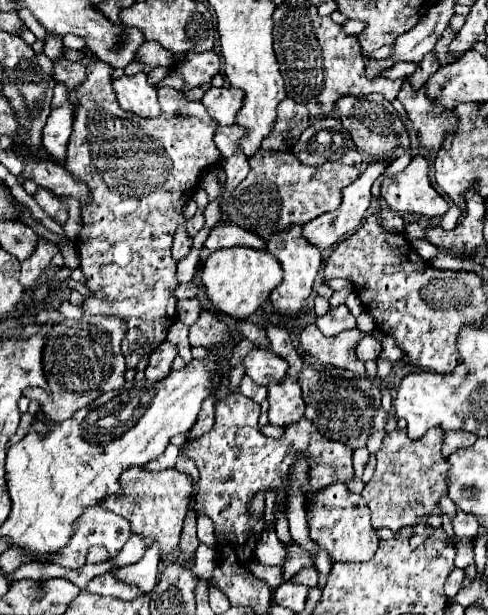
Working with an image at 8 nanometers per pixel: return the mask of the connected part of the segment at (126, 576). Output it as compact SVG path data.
M152 547L146 551L146 555L138 563L134 563L130 567L114 569L112 575L116 581L134 585L142 591L142 595L148 595L156 587L158 561L160 561L160 551L156 551L156 547Z

